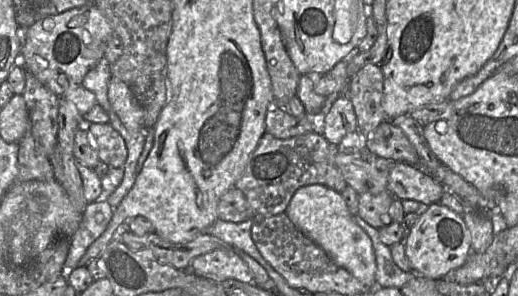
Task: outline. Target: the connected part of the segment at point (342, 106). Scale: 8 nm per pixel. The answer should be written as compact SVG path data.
M346 94L339 95L325 115L323 136L338 145L345 135L357 129L357 118L351 100Z

